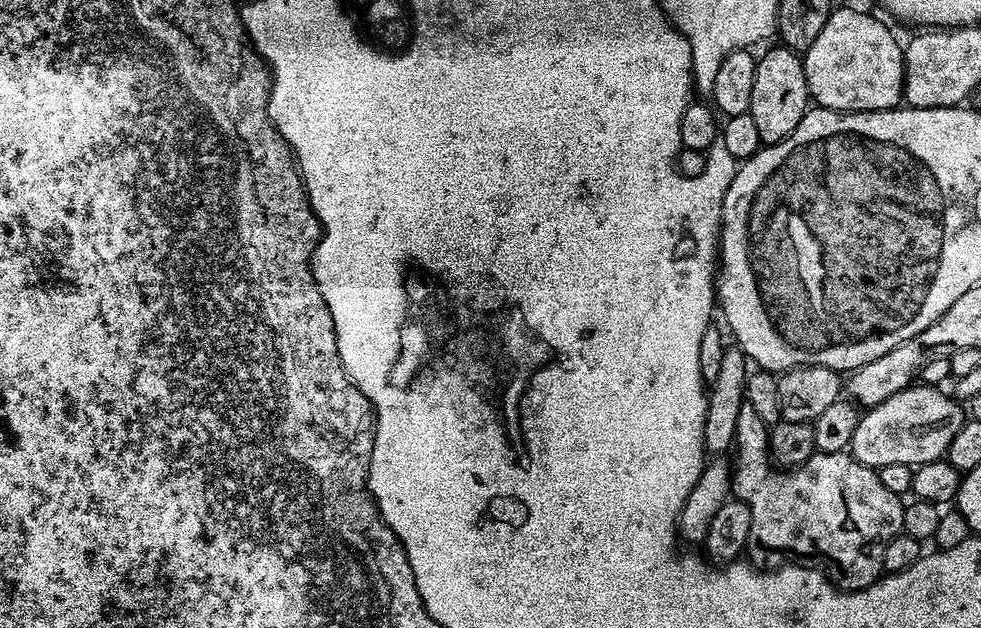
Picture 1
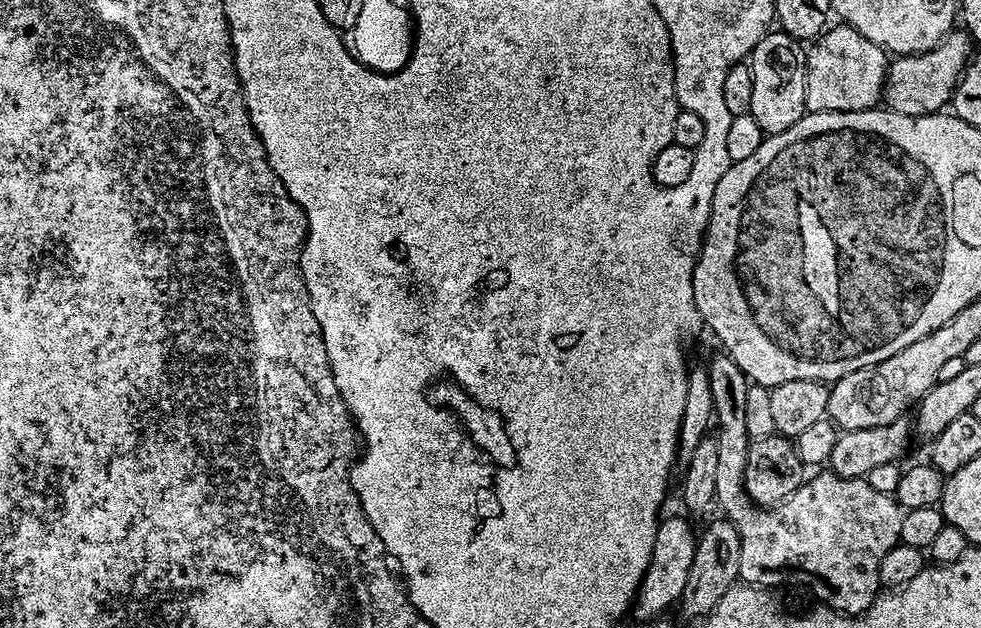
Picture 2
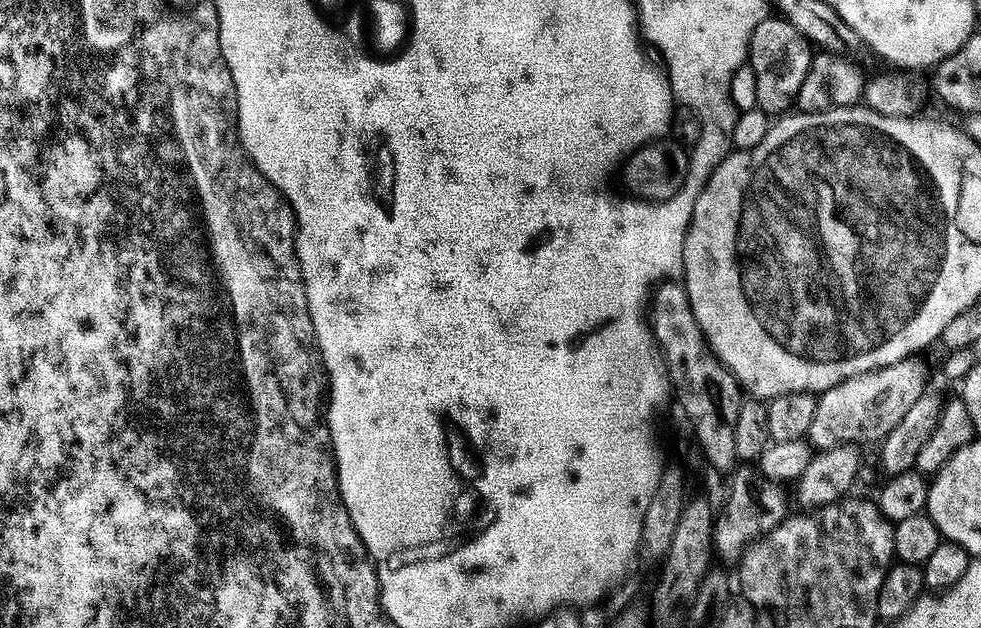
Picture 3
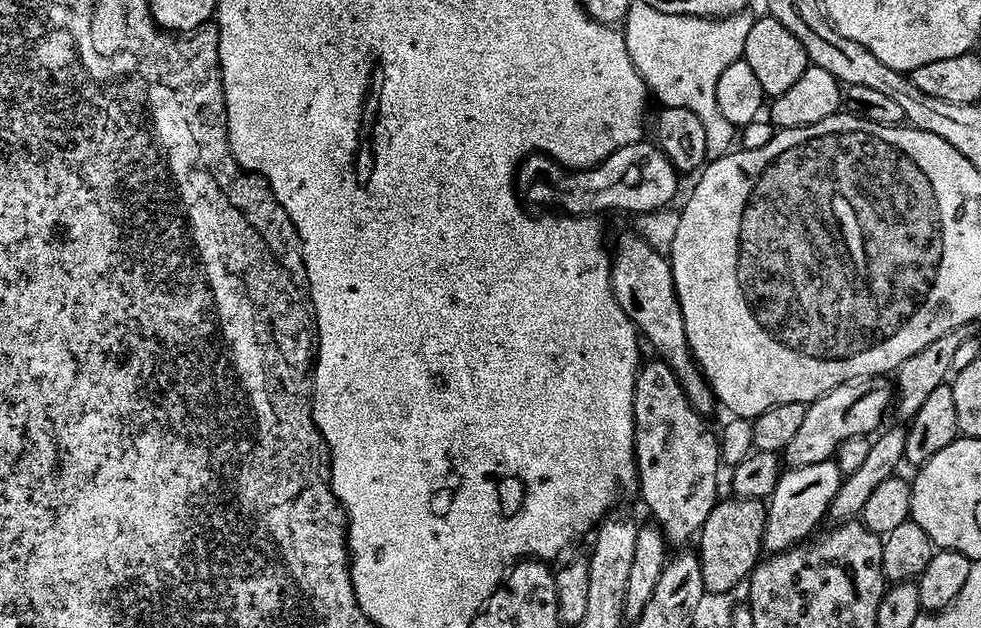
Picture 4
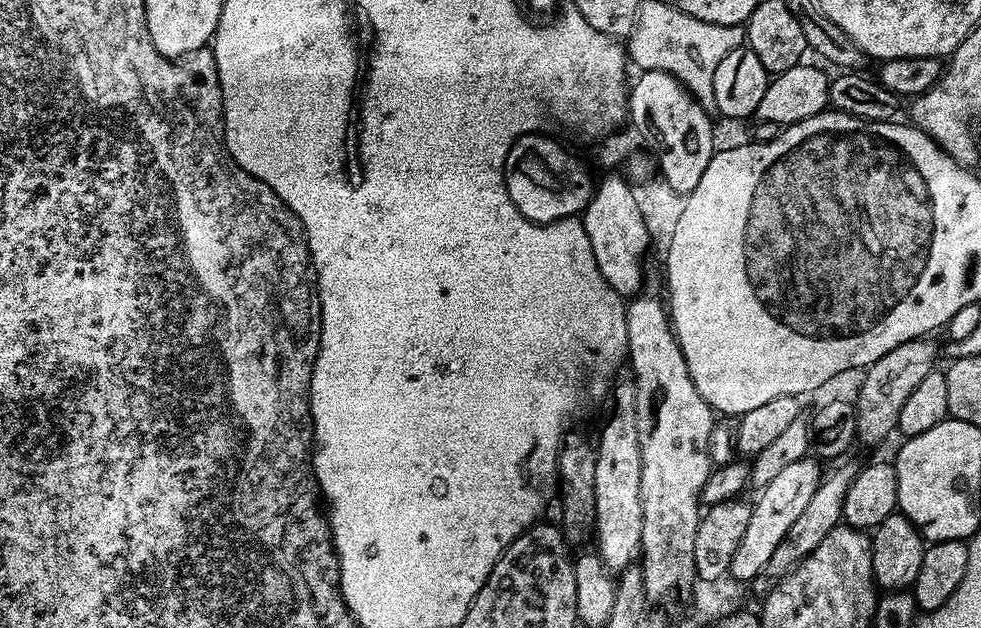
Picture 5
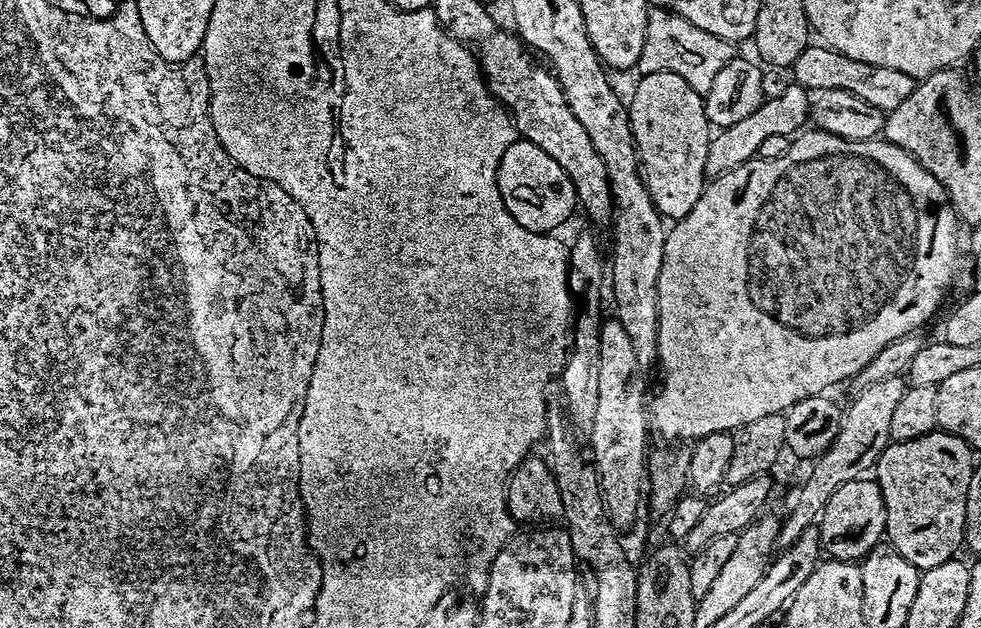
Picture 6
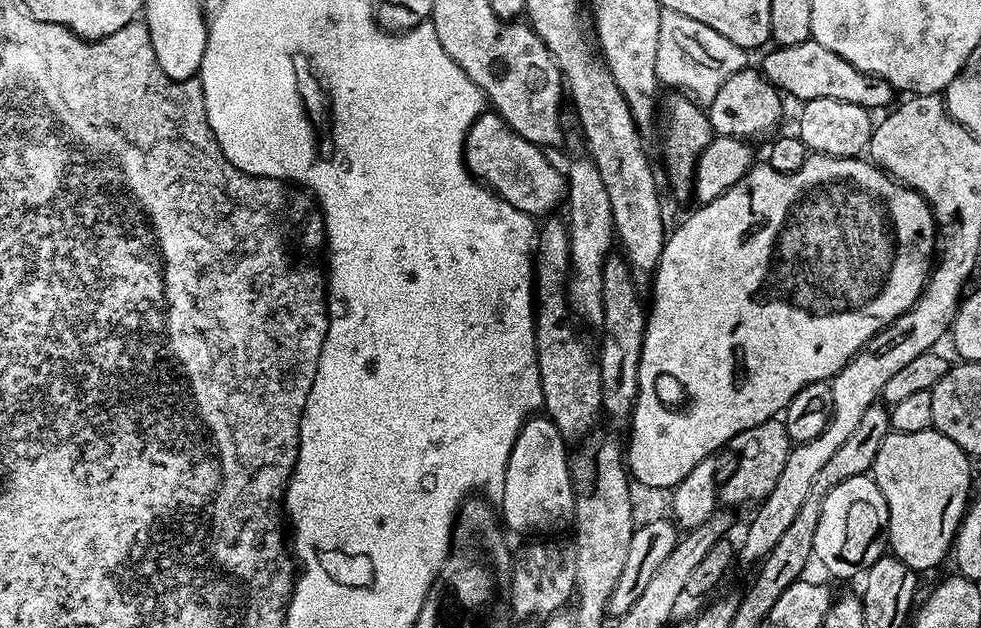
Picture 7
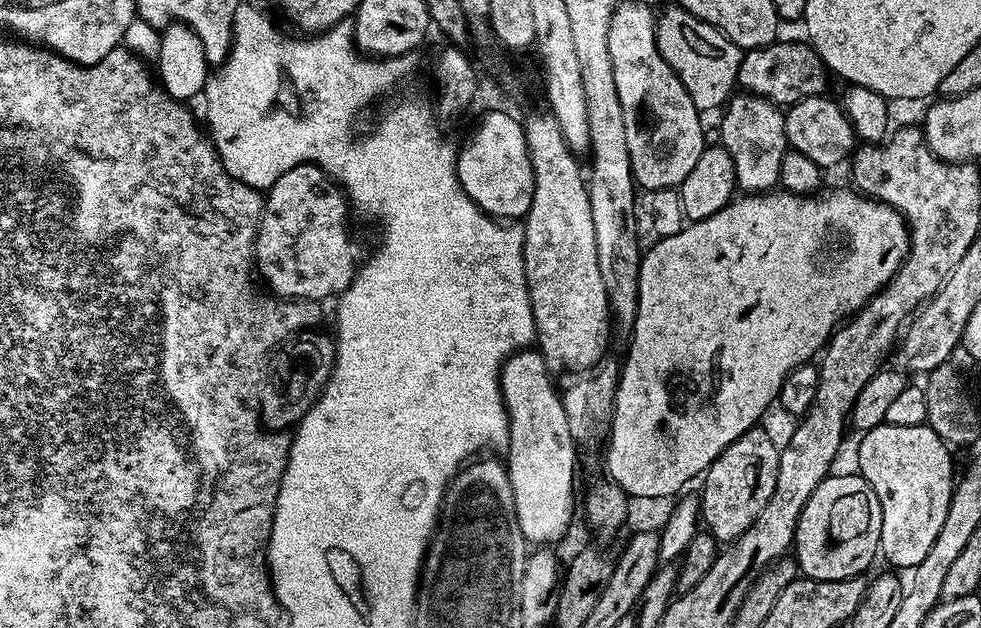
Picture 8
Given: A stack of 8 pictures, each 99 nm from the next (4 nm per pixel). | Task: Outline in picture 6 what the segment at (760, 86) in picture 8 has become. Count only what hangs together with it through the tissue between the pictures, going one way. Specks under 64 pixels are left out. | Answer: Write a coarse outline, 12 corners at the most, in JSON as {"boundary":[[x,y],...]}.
{"boundary":[[827,46],[791,65],[819,94],[846,90],[885,114],[917,86],[902,70],[874,68]]}

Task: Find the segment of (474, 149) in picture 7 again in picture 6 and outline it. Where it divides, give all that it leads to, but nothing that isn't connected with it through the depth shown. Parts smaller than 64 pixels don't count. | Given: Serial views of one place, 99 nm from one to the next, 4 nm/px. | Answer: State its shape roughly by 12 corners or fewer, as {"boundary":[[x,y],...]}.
{"boundary":[[534,142],[502,154],[498,190],[531,232],[578,208],[572,179]]}

